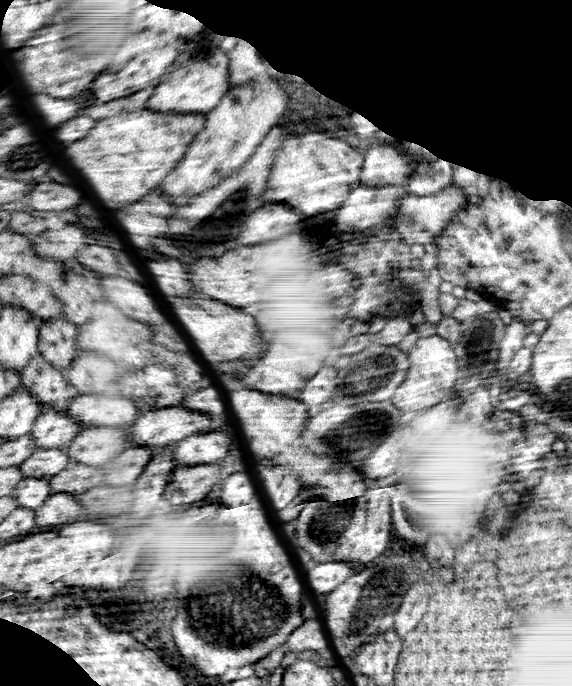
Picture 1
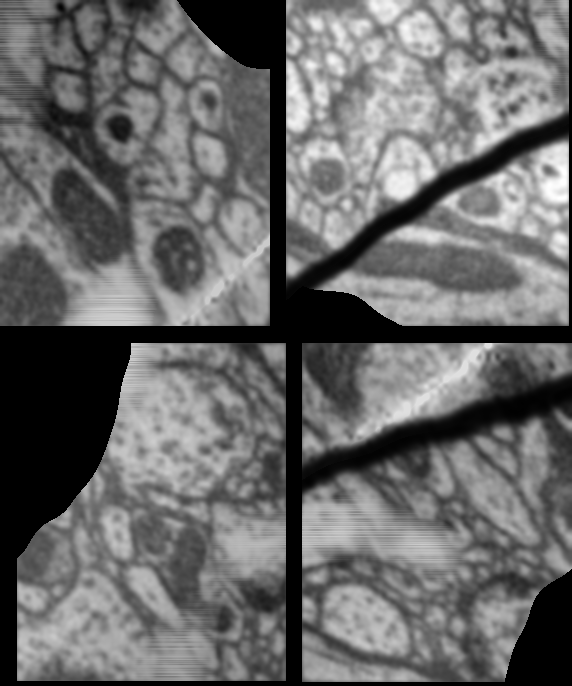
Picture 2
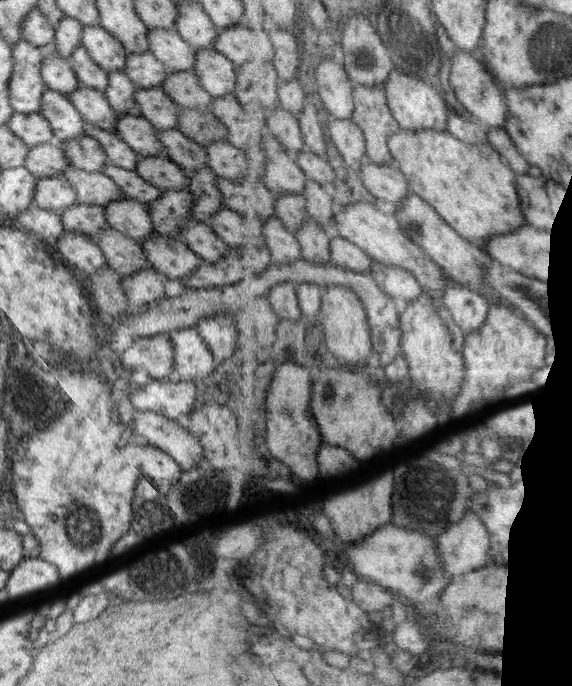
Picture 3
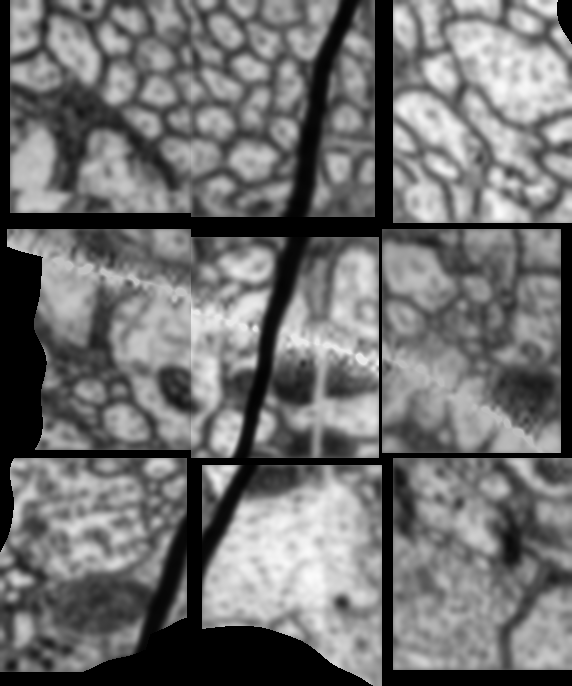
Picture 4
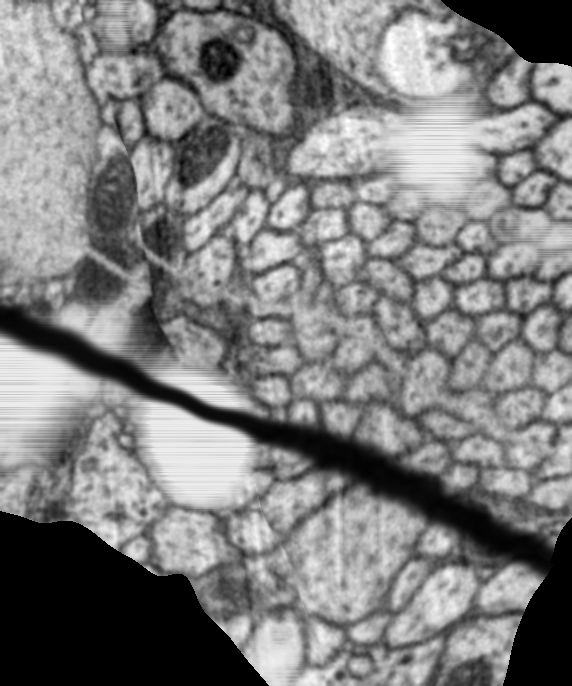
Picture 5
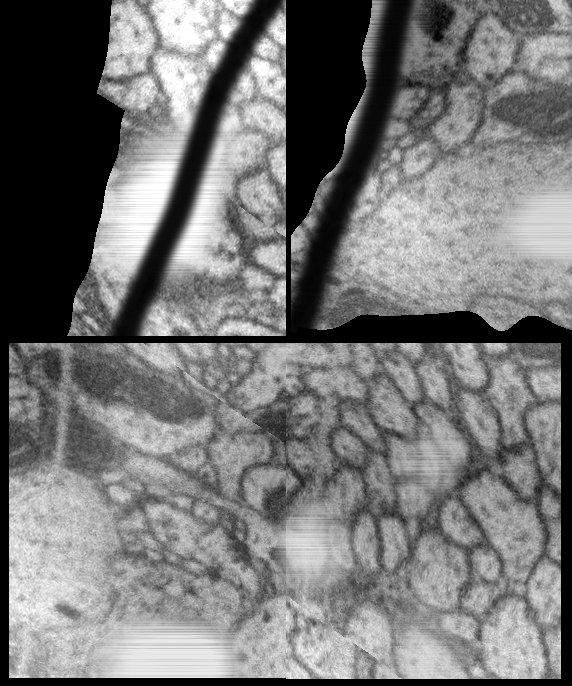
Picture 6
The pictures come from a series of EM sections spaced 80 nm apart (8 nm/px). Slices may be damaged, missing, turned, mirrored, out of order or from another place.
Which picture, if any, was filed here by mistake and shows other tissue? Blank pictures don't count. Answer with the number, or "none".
2

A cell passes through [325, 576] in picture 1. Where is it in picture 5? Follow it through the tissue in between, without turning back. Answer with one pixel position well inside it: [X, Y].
[145, 177]

